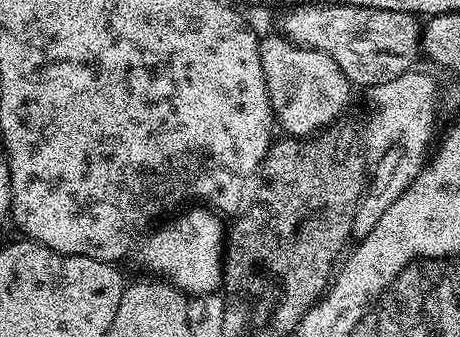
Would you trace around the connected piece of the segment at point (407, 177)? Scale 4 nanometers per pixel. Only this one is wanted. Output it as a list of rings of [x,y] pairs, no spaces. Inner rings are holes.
[[[417,71],[404,72],[399,74],[399,78],[374,84],[368,89],[369,104],[373,107],[373,113],[369,116],[369,132],[367,128],[367,144],[372,152],[371,171],[355,214],[354,237],[367,236],[375,230],[379,218],[383,218],[395,198],[402,196],[411,182],[415,182],[427,163],[425,151],[429,148],[429,139],[437,124],[437,84],[427,73]]]

